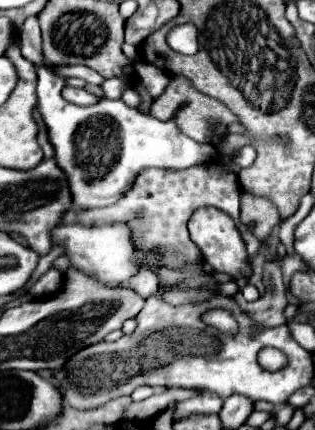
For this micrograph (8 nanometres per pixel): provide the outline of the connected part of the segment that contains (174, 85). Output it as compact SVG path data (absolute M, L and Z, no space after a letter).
M169 74L169 78L171 78L169 86L149 108L149 114L155 116L157 120L171 120L173 118L179 124L179 130L197 142L211 142L215 122L223 122L223 124L239 122L239 118L223 102L219 102L211 96L203 96L203 92L195 90L195 86L191 84L189 78L183 78L177 74Z

